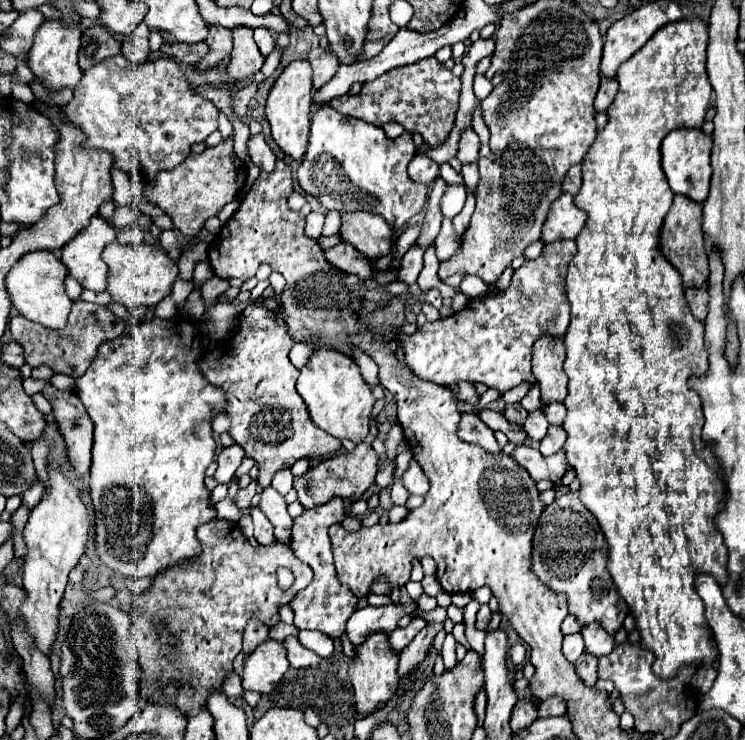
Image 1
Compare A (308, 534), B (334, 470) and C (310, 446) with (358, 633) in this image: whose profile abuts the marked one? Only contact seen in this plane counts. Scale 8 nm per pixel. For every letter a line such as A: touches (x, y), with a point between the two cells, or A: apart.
A: touches (348, 619)
B: apart
C: apart

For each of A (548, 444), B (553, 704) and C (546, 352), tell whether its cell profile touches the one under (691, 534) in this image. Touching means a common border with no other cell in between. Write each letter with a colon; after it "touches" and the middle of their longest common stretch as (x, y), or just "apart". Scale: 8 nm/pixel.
A: touches (566, 437)
B: apart
C: touches (563, 368)

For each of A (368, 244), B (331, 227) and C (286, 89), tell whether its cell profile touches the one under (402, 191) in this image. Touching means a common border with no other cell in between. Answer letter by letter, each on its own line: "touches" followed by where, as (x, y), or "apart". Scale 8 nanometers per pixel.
A: touches (372, 213)
B: touches (335, 211)
C: touches (308, 138)

